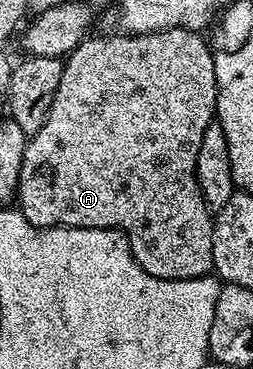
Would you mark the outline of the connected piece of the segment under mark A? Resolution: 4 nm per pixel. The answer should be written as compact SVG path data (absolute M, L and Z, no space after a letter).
M181 28L154 30L148 34L128 34L118 32L108 38L88 36L72 54L67 55L61 72L61 84L57 84L57 96L53 96L53 104L49 108L49 116L45 116L45 124L36 134L26 139L24 158L20 164L18 180L17 208L34 226L72 226L73 228L101 228L102 230L121 230L127 235L133 256L137 264L149 276L157 276L165 280L193 280L206 278L213 270L213 232L215 223L213 211L203 199L201 188L195 175L195 157L201 148L201 140L205 136L205 128L216 117L215 97L219 89L215 83L215 54L207 47L202 33Z

